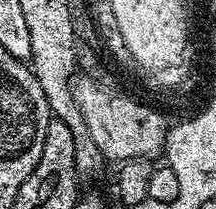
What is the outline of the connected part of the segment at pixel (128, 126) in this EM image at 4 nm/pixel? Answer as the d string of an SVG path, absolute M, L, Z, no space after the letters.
M72 82L74 99L80 108L80 116L84 116L84 124L96 148L100 148L103 159L121 164L137 158L157 159L166 148L166 131L168 120L158 118L158 110L142 109L135 106L135 100L130 96L121 98L114 88L104 90L101 85L92 87L90 82Z

